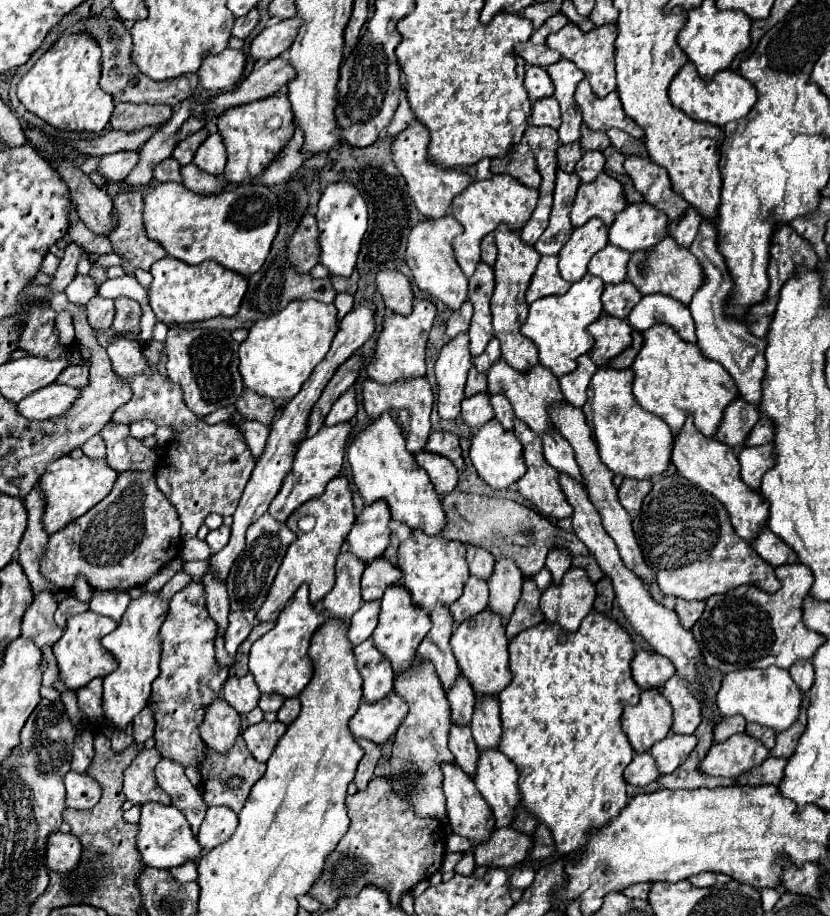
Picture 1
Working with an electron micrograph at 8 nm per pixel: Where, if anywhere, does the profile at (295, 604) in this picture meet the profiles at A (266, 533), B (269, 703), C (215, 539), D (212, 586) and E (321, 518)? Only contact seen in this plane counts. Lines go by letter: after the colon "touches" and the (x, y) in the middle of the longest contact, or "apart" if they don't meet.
A: apart
B: touches (280, 695)
C: apart
D: apart
E: touches (293, 595)

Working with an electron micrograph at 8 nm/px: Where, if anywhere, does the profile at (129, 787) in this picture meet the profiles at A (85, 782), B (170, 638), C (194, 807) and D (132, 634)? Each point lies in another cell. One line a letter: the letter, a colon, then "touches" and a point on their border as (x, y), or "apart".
A: apart
B: touches (158, 752)
C: touches (158, 782)
D: apart

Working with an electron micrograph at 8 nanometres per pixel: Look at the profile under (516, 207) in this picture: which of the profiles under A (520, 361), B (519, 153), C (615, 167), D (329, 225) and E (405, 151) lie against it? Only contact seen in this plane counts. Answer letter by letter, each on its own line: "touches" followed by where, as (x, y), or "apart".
A: touches (506, 225)
B: touches (517, 180)
C: apart
D: apart
E: touches (458, 194)

